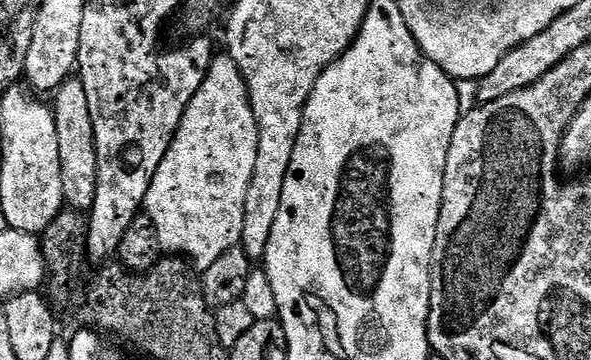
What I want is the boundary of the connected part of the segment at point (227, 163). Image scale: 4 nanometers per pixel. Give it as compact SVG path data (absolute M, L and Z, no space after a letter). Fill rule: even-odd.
M217 61L210 66L205 79L195 93L195 97L191 97L191 101L181 118L181 123L178 125L172 141L169 143L167 153L151 181L151 189L147 189L147 197L145 198L145 206L143 208L144 214L148 215L150 221L153 222L153 228L157 230L157 242L160 250L173 257L184 257L198 272L207 270L216 259L223 257L223 253L227 253L227 249L236 247L241 242L241 234L243 233L243 205L247 201L247 185L251 185L251 173L255 173L255 157L257 156L258 149L255 115L249 104L249 94L245 88L245 82L237 66L232 61L224 62L220 63L220 61Z

